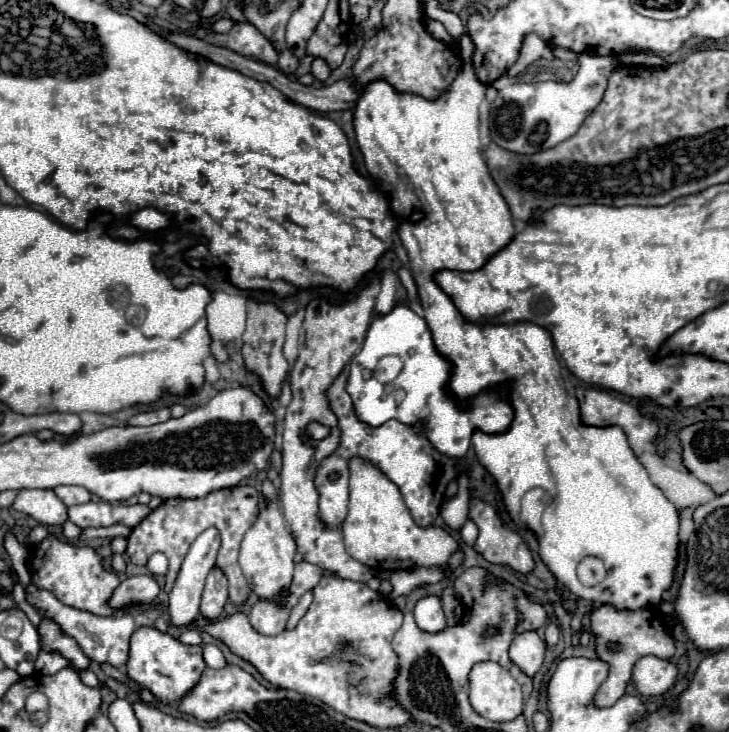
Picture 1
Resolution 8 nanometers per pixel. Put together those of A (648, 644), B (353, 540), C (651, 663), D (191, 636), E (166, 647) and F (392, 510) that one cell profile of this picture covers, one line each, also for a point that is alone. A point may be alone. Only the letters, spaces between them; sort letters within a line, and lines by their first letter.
A
B F
C
D
E

